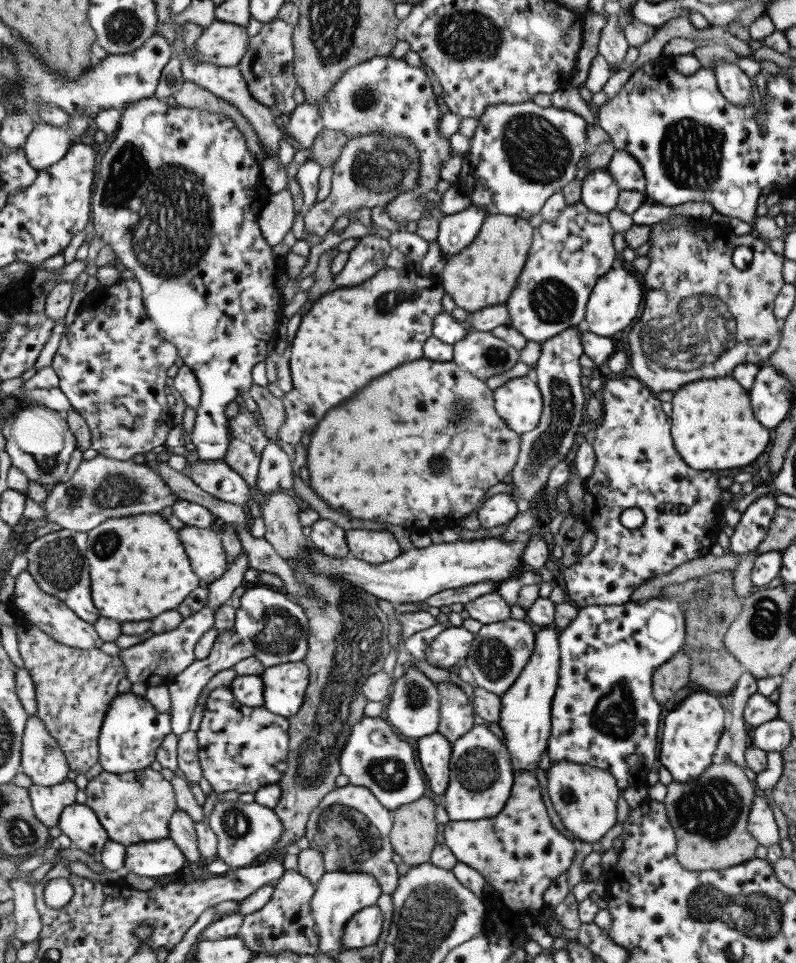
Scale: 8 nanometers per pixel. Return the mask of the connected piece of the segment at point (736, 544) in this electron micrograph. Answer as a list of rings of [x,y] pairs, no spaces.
[[[772,492],[752,501],[740,514],[728,538],[729,554],[740,555],[753,551],[761,539],[765,538],[776,508]]]

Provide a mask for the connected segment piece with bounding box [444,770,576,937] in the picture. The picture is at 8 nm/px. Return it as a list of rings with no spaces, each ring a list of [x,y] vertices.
[[[528,770],[517,771],[515,774],[514,787],[512,788],[512,797],[508,800],[508,805],[505,806],[505,809],[500,812],[497,817],[487,818],[481,821],[449,821],[445,825],[444,829],[444,839],[445,844],[449,846],[449,849],[455,854],[455,857],[458,858],[459,861],[472,866],[475,870],[481,872],[483,877],[495,888],[495,892],[493,894],[488,894],[483,900],[486,903],[486,907],[488,910],[488,918],[487,918],[487,931],[489,933],[498,932],[498,934],[509,934],[509,937],[520,937],[520,935],[524,935],[524,930],[527,930],[527,920],[532,920],[537,923],[537,920],[543,916],[543,912],[547,910],[549,905],[545,902],[545,893],[551,885],[557,881],[559,876],[567,873],[567,870],[571,868],[571,864],[573,864],[573,858],[575,858],[575,844],[567,838],[567,836],[563,836],[555,826],[553,826],[553,822],[551,822],[551,818],[549,818],[549,814],[547,814],[547,808],[545,808],[545,802],[543,802],[543,798],[541,798],[541,788],[539,787],[539,780],[537,780],[537,776],[535,773],[532,773]]]

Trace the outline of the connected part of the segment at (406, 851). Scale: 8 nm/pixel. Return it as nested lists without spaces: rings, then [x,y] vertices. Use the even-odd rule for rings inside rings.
[[[426,795],[420,800],[404,805],[401,809],[393,812],[393,849],[409,866],[420,865],[432,860],[433,852],[438,846],[437,838],[439,838],[439,822],[437,822],[435,810],[437,810],[437,804]]]

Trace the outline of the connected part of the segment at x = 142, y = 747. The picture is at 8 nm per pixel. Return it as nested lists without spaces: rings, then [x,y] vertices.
[[[129,691],[119,693],[106,714],[100,734],[100,764],[105,771],[123,774],[149,768],[165,738],[173,733],[170,710],[162,713],[146,697]]]

